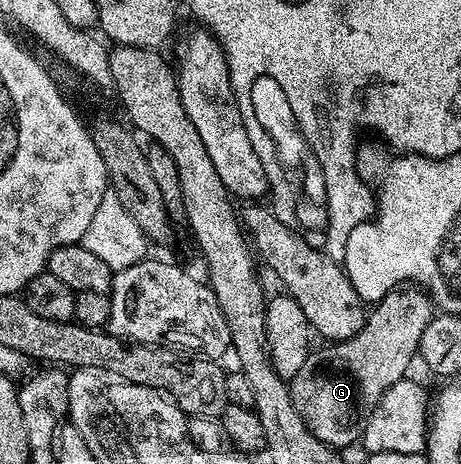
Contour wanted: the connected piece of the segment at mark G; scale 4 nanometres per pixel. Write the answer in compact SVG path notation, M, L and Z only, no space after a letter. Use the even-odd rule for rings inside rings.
M418 287L393 288L380 301L374 302L372 309L366 314L366 321L359 333L344 341L324 344L320 353L319 350L310 353L305 359L305 367L301 367L301 371L297 371L297 375L289 381L293 407L297 407L303 416L307 429L332 447L344 447L360 440L361 426L367 414L375 408L385 391L393 387L393 383L408 376L407 368L411 360L416 360L421 335L425 335L425 327L429 327L433 316L431 298Z

